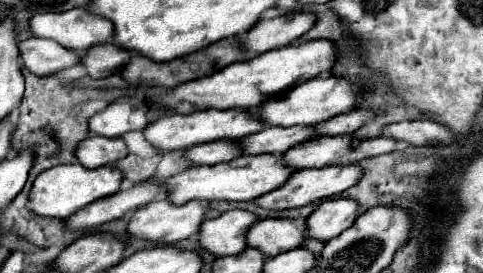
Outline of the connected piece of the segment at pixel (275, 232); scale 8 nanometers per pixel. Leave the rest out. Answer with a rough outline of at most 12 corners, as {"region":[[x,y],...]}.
{"region":[[262,219],[246,233],[246,245],[266,257],[296,249],[304,221]]}

